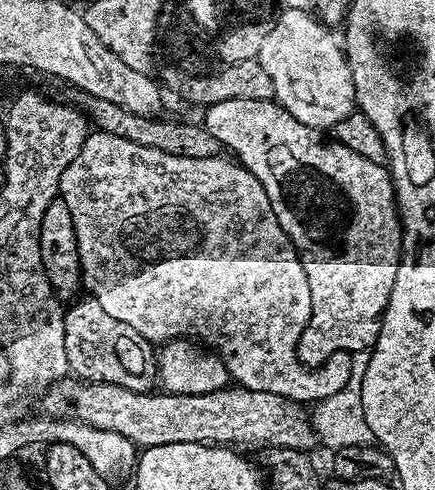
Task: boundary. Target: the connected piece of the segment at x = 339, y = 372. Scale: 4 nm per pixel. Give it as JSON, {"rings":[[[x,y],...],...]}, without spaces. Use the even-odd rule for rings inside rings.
{"rings":[[[93,131],[83,143],[79,155],[75,155],[67,171],[63,171],[59,197],[65,202],[67,211],[71,211],[71,223],[75,223],[84,288],[113,318],[126,319],[125,293],[133,292],[133,309],[143,320],[150,321],[157,329],[165,325],[166,338],[192,339],[208,347],[221,358],[230,378],[243,389],[305,399],[317,381],[315,397],[322,401],[347,387],[353,365],[343,365],[343,352],[332,354],[318,369],[297,360],[297,344],[312,315],[309,278],[304,274],[296,248],[271,209],[260,179],[244,165],[225,155],[182,157],[180,153],[159,151],[114,133]],[[171,211],[181,213],[183,221],[191,221],[195,231],[195,235],[189,238],[194,248],[191,252],[193,289],[189,285],[180,289],[173,282],[173,272],[189,265],[190,258],[183,251],[167,263],[149,263],[143,271],[131,261],[131,239],[153,239],[151,229],[157,227],[153,219]],[[180,293],[185,297],[193,293],[193,317],[173,314]]]}

